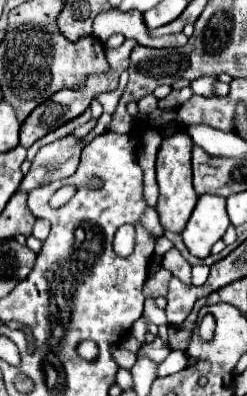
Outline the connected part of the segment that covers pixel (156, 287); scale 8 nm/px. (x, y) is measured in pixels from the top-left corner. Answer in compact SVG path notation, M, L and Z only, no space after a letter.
M158 268L158 272L154 274L154 278L152 280L146 280L144 294L146 296L166 296L170 278L172 278L172 274L168 274L166 268Z

